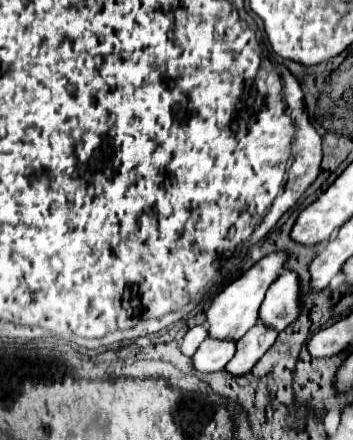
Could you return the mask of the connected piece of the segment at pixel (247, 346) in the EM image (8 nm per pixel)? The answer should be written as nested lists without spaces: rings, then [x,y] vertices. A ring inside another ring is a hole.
[[[258,322],[236,342],[236,354],[226,364],[224,370],[230,372],[232,376],[248,374],[256,366],[256,362],[264,356],[264,352],[274,344],[276,336],[278,336],[276,330],[268,330]]]

